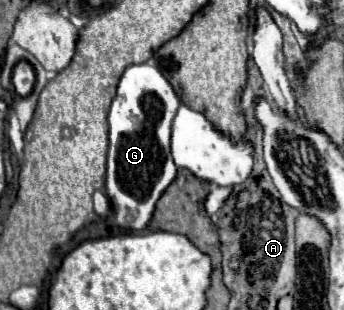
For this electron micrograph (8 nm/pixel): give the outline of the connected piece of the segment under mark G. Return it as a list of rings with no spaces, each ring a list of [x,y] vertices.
[[[151,62],[128,66],[120,76],[116,96],[108,112],[108,172],[106,194],[120,228],[142,230],[154,214],[154,206],[176,176],[170,154],[170,124],[180,100],[158,65]]]

